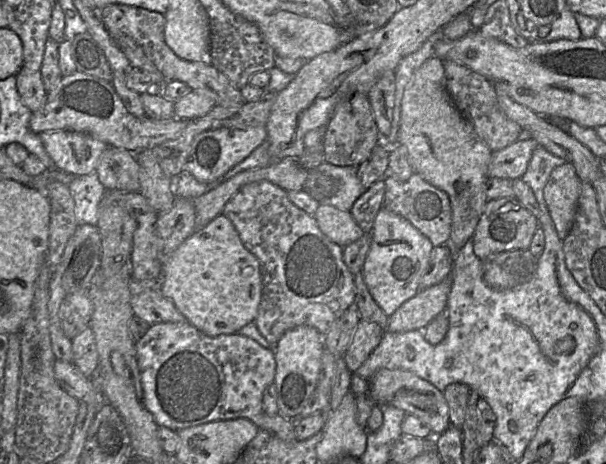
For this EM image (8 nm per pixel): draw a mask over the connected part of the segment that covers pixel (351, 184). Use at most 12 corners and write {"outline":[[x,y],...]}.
{"outline":[[322,162],[316,170],[335,178],[340,188],[319,201],[349,211],[367,189],[357,166]]}

